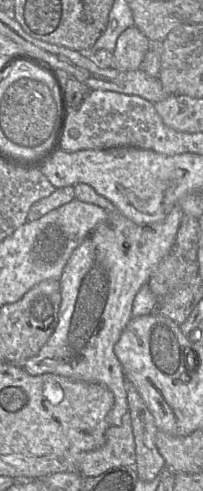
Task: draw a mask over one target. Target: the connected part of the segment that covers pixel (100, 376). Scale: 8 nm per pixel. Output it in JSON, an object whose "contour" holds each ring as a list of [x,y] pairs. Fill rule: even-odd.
{"contour":[[[78,183],[74,185],[74,194],[75,194],[75,199],[79,201],[91,203],[91,204],[94,204],[103,208],[107,213],[107,218],[105,221],[101,222],[100,224],[96,226],[96,228],[89,234],[89,236],[86,237],[80,243],[80,245],[73,251],[71,257],[69,258],[63,270],[63,273],[59,279],[60,291],[61,291],[61,303],[59,307],[59,312],[58,312],[57,327],[55,331],[53,332],[53,334],[50,336],[50,338],[48,339],[48,341],[45,343],[45,345],[41,348],[39,353],[36,356],[26,360],[25,363],[22,365],[22,368],[31,376],[38,376],[38,375],[51,373],[51,374],[60,375],[60,376],[63,376],[72,380],[84,381],[84,382],[90,382],[90,383],[99,383],[106,386],[114,395],[114,406],[109,414],[110,425],[121,426],[123,422],[123,417],[127,414],[129,409],[128,409],[127,390],[126,390],[126,375],[125,375],[125,372],[123,370],[121,363],[119,362],[118,358],[115,355],[114,346],[119,340],[127,324],[133,318],[132,306],[133,306],[133,301],[136,294],[138,293],[138,291],[144,284],[148,283],[151,274],[156,269],[158,264],[169,253],[171,253],[174,250],[177,232],[180,226],[181,219],[184,214],[181,207],[174,206],[169,212],[169,214],[167,215],[167,217],[162,222],[151,224],[151,225],[138,225],[134,223],[133,221],[129,220],[128,218],[126,218],[113,205],[111,201],[109,201],[107,198],[103,197],[102,195],[98,194],[88,184]]]}

